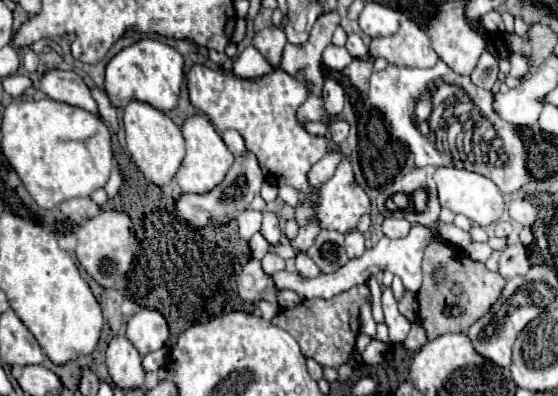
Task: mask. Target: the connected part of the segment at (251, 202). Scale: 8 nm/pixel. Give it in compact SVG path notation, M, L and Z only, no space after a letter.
M245 152L241 156L235 156L235 162L231 170L227 172L225 180L211 192L199 196L199 194L185 194L177 200L177 210L179 214L191 222L193 226L207 226L207 224L225 224L233 218L237 218L243 210L265 210L265 202L259 196L261 184L263 184L263 174L259 168L259 162L253 152Z

